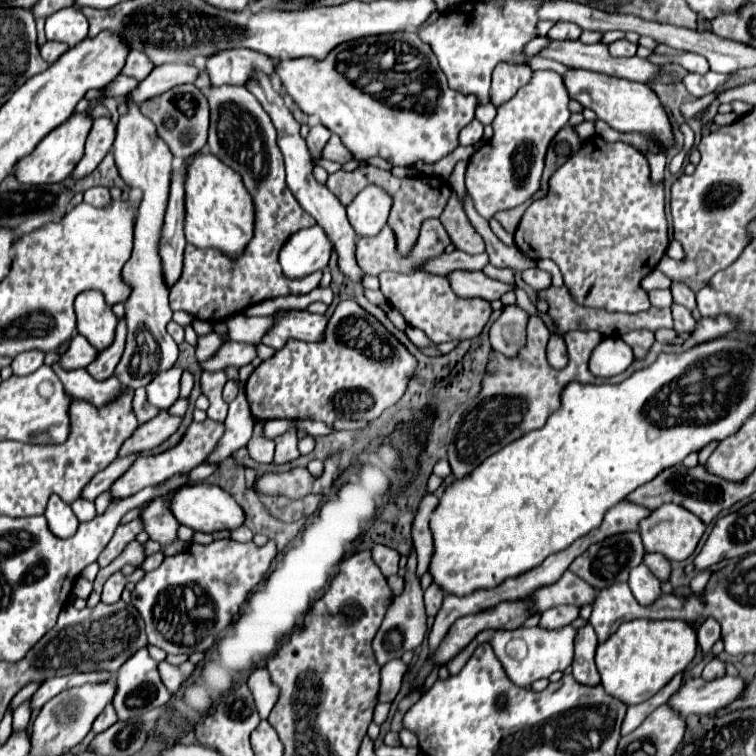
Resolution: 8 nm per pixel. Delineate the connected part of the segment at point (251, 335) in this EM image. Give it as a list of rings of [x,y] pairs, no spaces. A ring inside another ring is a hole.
[[[242,313],[232,315],[228,325],[228,339],[230,341],[248,341],[256,343],[262,341],[262,337],[268,333],[268,327],[272,327],[274,317],[244,317]]]

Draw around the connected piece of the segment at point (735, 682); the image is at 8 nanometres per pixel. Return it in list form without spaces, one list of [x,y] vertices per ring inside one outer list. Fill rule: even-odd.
[[[724,675],[714,681],[704,681],[702,677],[686,679],[676,695],[668,699],[668,707],[672,707],[680,717],[688,715],[710,715],[714,711],[724,709],[744,691],[744,679]]]

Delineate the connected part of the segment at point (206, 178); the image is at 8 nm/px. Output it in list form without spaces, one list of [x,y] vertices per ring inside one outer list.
[[[198,153],[184,177],[184,235],[196,247],[216,247],[230,257],[244,251],[254,235],[254,203],[240,175],[228,169],[212,153]]]

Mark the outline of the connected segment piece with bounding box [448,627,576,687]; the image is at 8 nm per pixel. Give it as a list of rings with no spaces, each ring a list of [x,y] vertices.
[[[518,627],[514,631],[486,629],[486,631],[478,633],[474,637],[474,641],[458,657],[454,657],[448,663],[448,673],[450,675],[458,675],[460,669],[466,665],[466,661],[472,657],[474,649],[478,645],[482,645],[482,643],[490,643],[492,649],[494,649],[494,655],[502,663],[502,667],[504,667],[506,675],[510,677],[510,681],[516,683],[518,687],[528,687],[536,679],[550,677],[554,671],[564,671],[566,667],[570,667],[572,657],[574,657],[574,637],[576,637],[576,629],[574,627],[564,627],[560,631],[542,631],[540,627],[532,627],[532,629]]]

